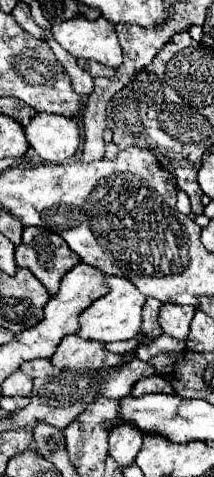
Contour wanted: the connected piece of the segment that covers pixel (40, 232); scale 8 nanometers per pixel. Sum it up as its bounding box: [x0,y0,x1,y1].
[16,227,80,295]

